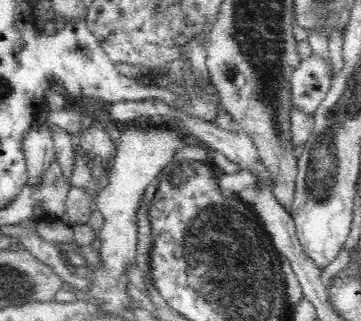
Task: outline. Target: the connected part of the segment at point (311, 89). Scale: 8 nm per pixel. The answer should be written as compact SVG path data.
M310 55L302 59L290 78L292 108L298 107L308 115L326 98L332 84L332 62L328 57Z

